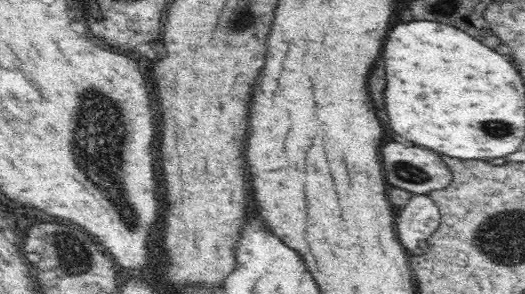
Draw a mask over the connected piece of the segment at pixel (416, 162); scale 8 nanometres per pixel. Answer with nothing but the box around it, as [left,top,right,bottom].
[380,142,452,195]

